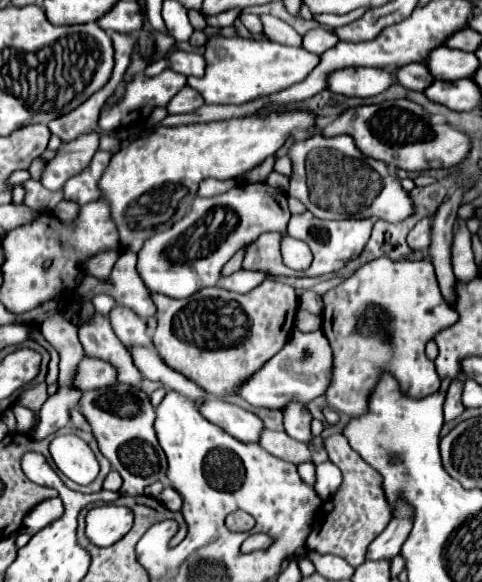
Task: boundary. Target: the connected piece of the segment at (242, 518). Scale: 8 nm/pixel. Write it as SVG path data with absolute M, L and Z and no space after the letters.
M234 511L232 515L226 517L226 527L230 531L250 531L252 525L254 525L254 519L244 511Z

